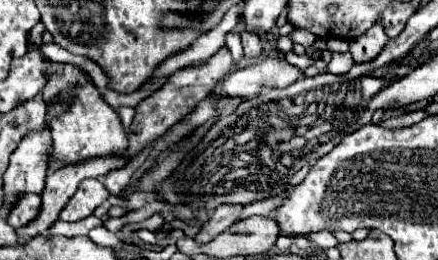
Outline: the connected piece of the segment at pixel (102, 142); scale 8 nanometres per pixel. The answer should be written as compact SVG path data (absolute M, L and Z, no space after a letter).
M55 63L55 69L51 69L49 83L43 89L45 103L53 101L63 89L71 89L71 85L75 89L75 99L71 101L67 113L63 113L61 117L49 117L49 125L53 129L51 161L57 167L65 167L65 165L77 165L79 161L89 161L89 159L95 159L101 155L125 155L129 139L119 121L117 111L113 111L103 101L101 93L93 85L93 81L89 77L85 77L81 69L77 69L73 65Z

